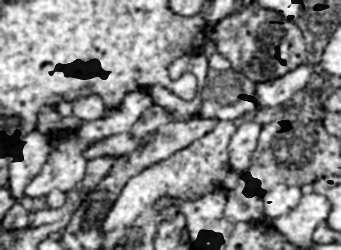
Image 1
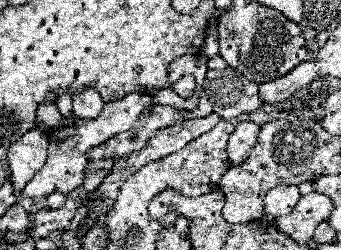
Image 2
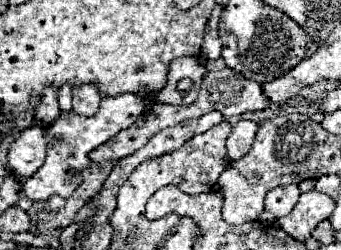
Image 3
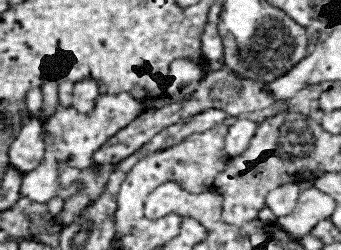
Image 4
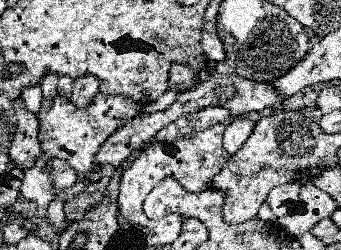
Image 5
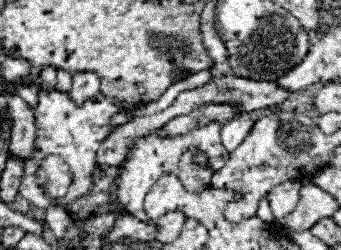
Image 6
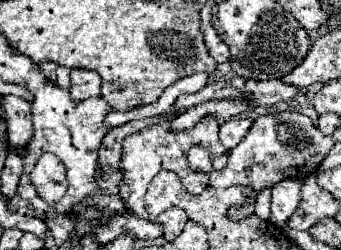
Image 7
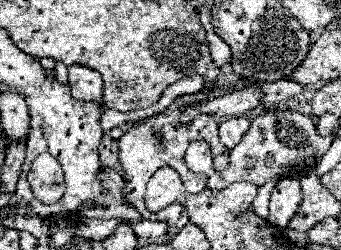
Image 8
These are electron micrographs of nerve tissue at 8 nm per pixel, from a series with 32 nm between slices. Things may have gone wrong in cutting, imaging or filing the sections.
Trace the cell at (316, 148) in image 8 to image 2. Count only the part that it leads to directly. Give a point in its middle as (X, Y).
(293, 150)

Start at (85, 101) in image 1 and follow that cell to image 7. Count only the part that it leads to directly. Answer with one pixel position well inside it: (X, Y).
(85, 84)

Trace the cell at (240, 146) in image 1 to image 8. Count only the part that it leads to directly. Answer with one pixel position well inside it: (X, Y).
(231, 131)

